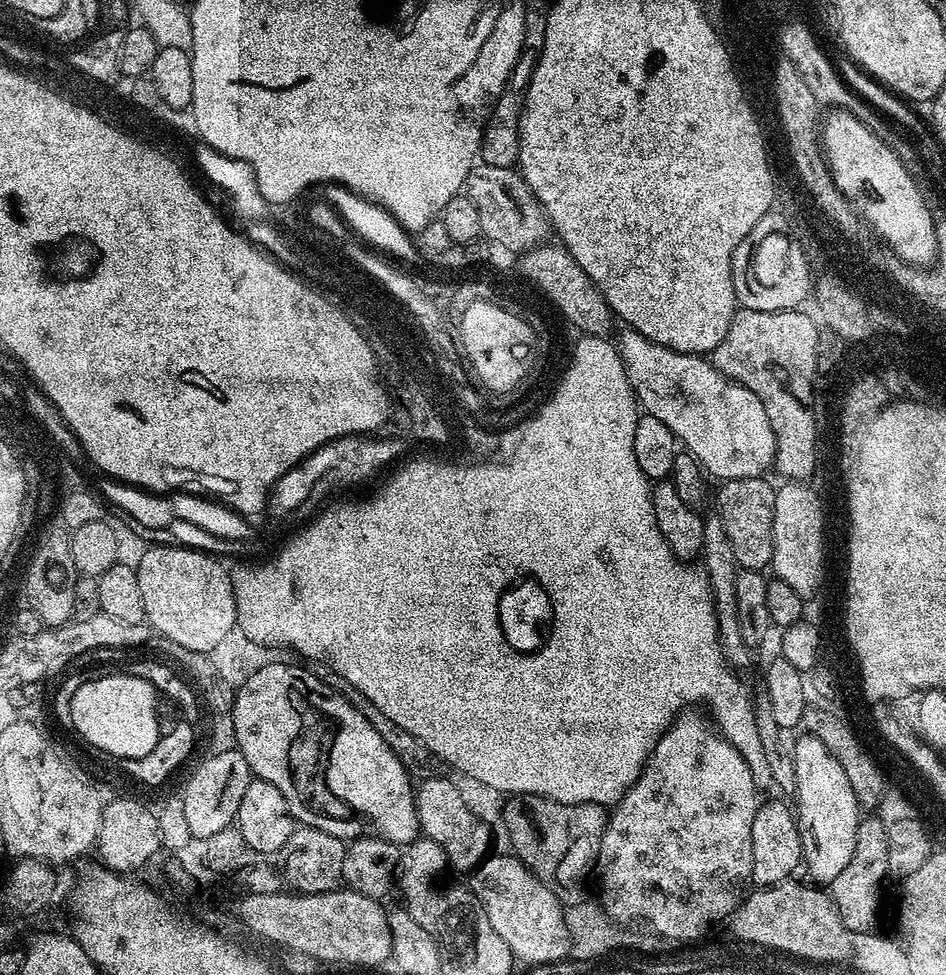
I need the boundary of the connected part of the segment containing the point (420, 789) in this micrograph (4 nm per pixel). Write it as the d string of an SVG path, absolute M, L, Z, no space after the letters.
M428 778L421 785L418 784L414 795L416 797L416 817L419 819L421 833L434 842L442 845L444 853L447 855L449 867L455 871L468 871L472 862L479 863L485 859L489 853L490 828L476 815L473 808L466 801L465 793L446 778Z

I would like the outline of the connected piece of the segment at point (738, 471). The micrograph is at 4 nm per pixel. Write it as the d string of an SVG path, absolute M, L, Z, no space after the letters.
M624 326L621 327L621 329L621 332L618 333L619 331L617 331L615 333L615 336L617 336L614 336L616 352L622 358L624 369L628 375L629 382L632 383L632 390L636 394L639 407L643 409L647 415L658 418L662 422L666 422L666 426L670 426L670 430L676 435L677 441L679 441L687 451L691 452L694 459L699 462L701 469L703 469L709 477L717 476L717 481L720 482L733 480L734 478L754 478L755 476L764 476L765 473L767 473L767 468L771 469L773 467L776 459L776 439L774 438L774 430L770 426L770 418L766 414L764 404L755 394L746 386L735 384L733 380L729 380L728 377L722 375L722 373L716 369L711 359L705 358L703 355L693 354L691 352L676 352L672 348L667 348L661 344L655 344L650 338L638 334L635 328Z

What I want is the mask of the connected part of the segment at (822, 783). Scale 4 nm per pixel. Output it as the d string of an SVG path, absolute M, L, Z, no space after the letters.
M804 734L796 741L796 791L794 793L796 827L800 830L800 845L804 851L803 867L808 867L811 879L820 886L831 886L834 878L846 870L846 862L854 858L854 842L862 819L862 805L856 801L846 770L826 750L817 736Z

